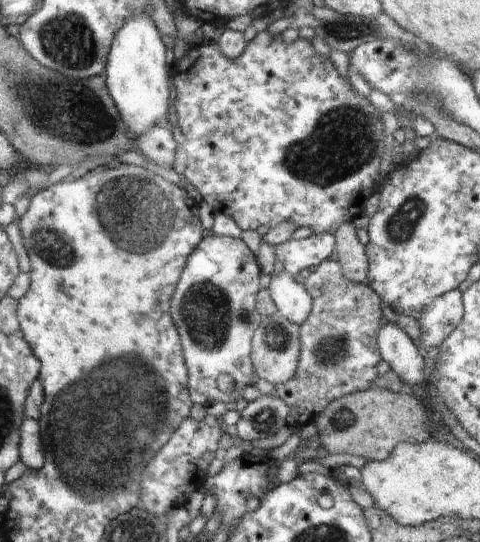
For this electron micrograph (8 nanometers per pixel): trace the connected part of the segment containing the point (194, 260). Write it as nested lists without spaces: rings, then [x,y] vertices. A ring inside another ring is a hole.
[[[205,232],[205,236],[188,256],[171,297],[170,313],[183,347],[183,358],[188,372],[187,386],[194,404],[207,407],[213,403],[238,400],[241,391],[256,380],[250,352],[254,327],[258,325],[260,318],[255,308],[255,301],[258,290],[262,288],[261,276],[256,256],[242,239]],[[218,375],[229,375],[235,383],[235,388],[230,392],[218,389],[216,386]]]

